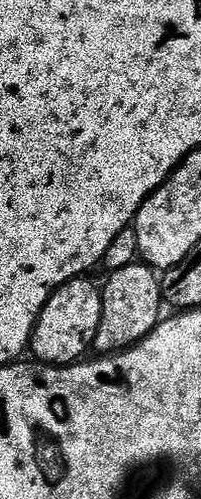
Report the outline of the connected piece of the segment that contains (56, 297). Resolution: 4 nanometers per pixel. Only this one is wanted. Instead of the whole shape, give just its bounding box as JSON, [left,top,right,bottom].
[30,278,103,367]

